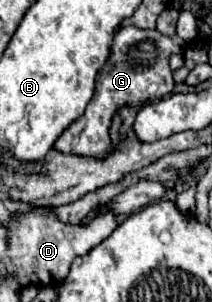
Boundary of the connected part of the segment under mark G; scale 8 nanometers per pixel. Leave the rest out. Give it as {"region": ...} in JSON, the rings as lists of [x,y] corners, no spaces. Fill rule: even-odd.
{"region":[[[122,27],[110,47],[110,55],[104,67],[98,71],[94,97],[90,99],[84,115],[66,127],[66,131],[56,139],[54,149],[60,153],[72,153],[80,157],[104,159],[112,153],[110,125],[120,107],[136,107],[140,103],[156,101],[164,95],[170,95],[174,89],[172,69],[168,57],[172,53],[182,53],[184,41],[178,37],[164,37],[158,31],[140,31],[138,27]]]}

